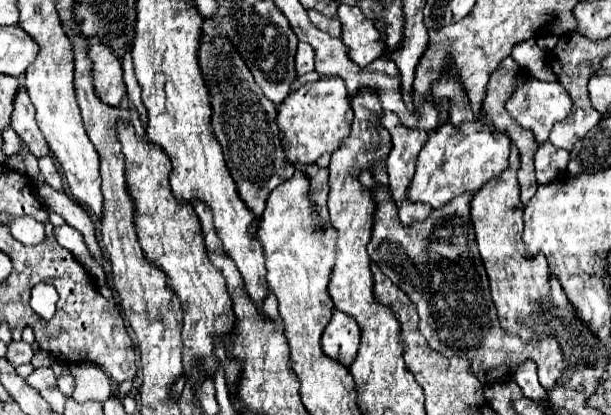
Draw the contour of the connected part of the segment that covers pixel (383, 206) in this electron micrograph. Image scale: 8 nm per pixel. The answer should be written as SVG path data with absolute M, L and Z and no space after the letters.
M378 189L378 217L374 217L374 233L368 245L370 259L416 305L420 315L420 333L434 351L444 357L468 357L474 367L474 375L482 381L482 385L510 379L520 363L534 359L541 385L550 389L564 371L560 347L550 337L530 339L524 345L518 335L510 337L510 333L500 327L488 277L482 259L478 257L478 247L474 245L468 201L470 193L454 197L450 205L432 209L432 215L426 221L404 227L398 221L390 193L386 193L386 189Z

